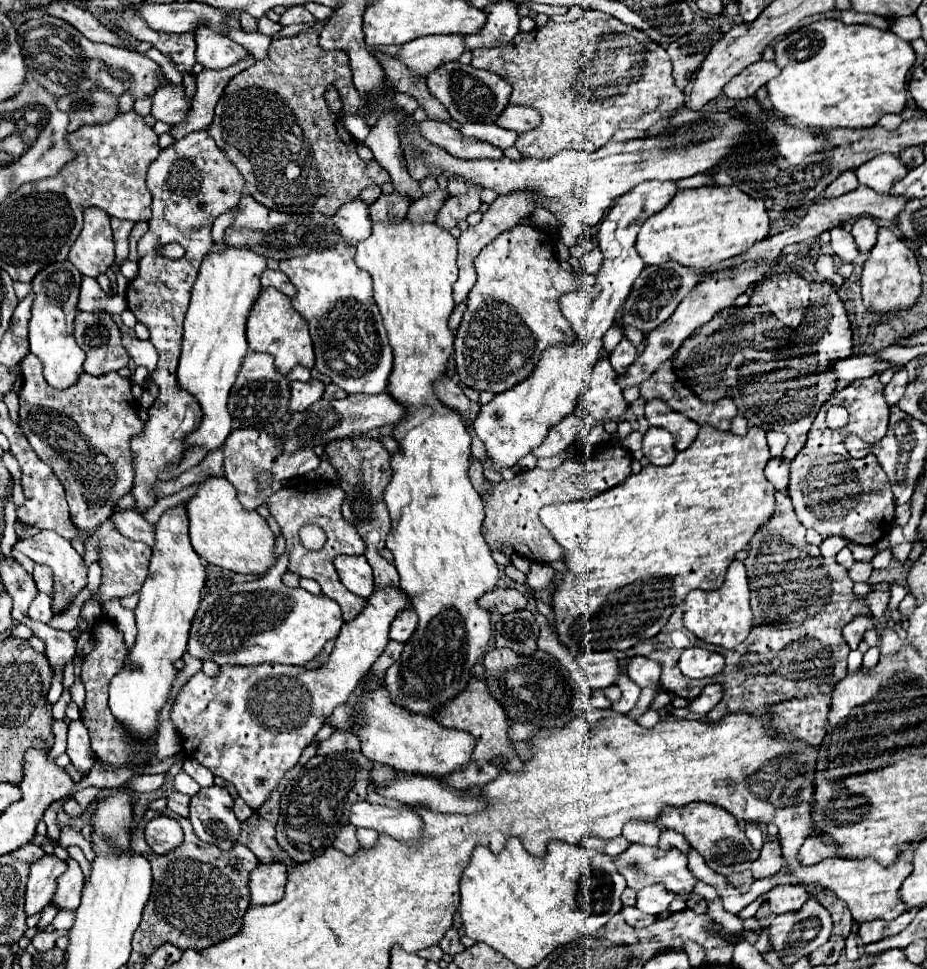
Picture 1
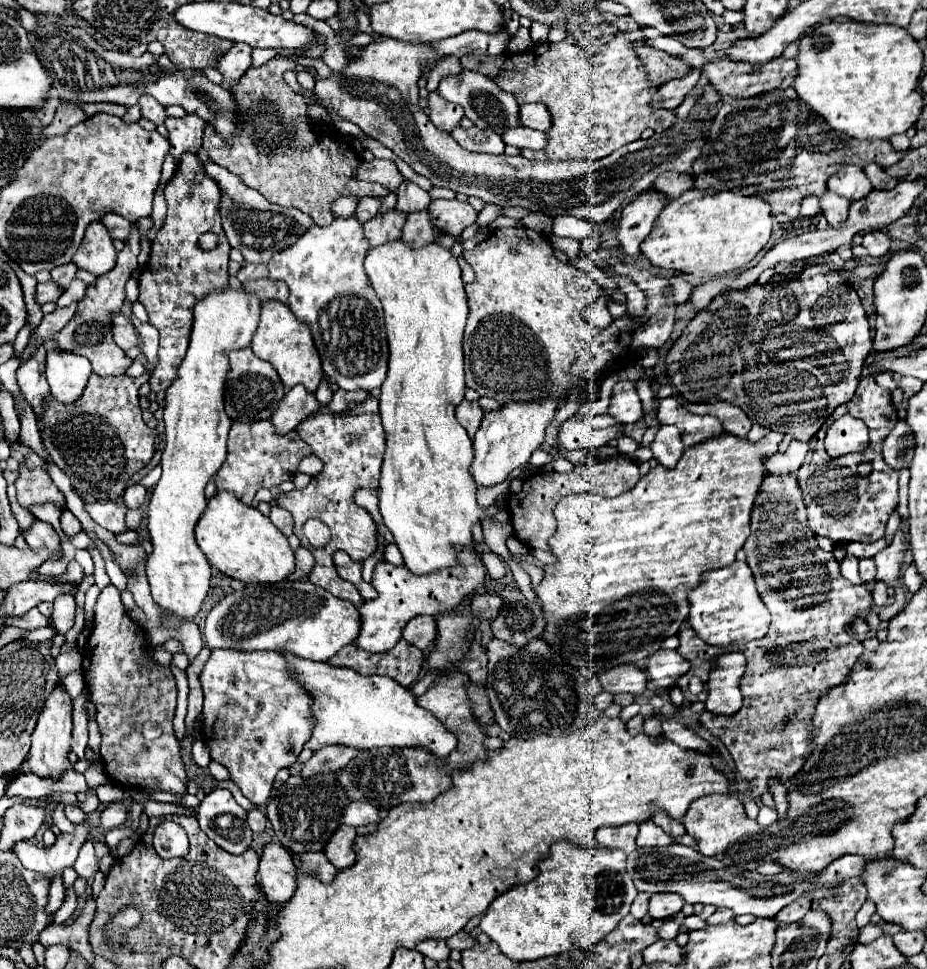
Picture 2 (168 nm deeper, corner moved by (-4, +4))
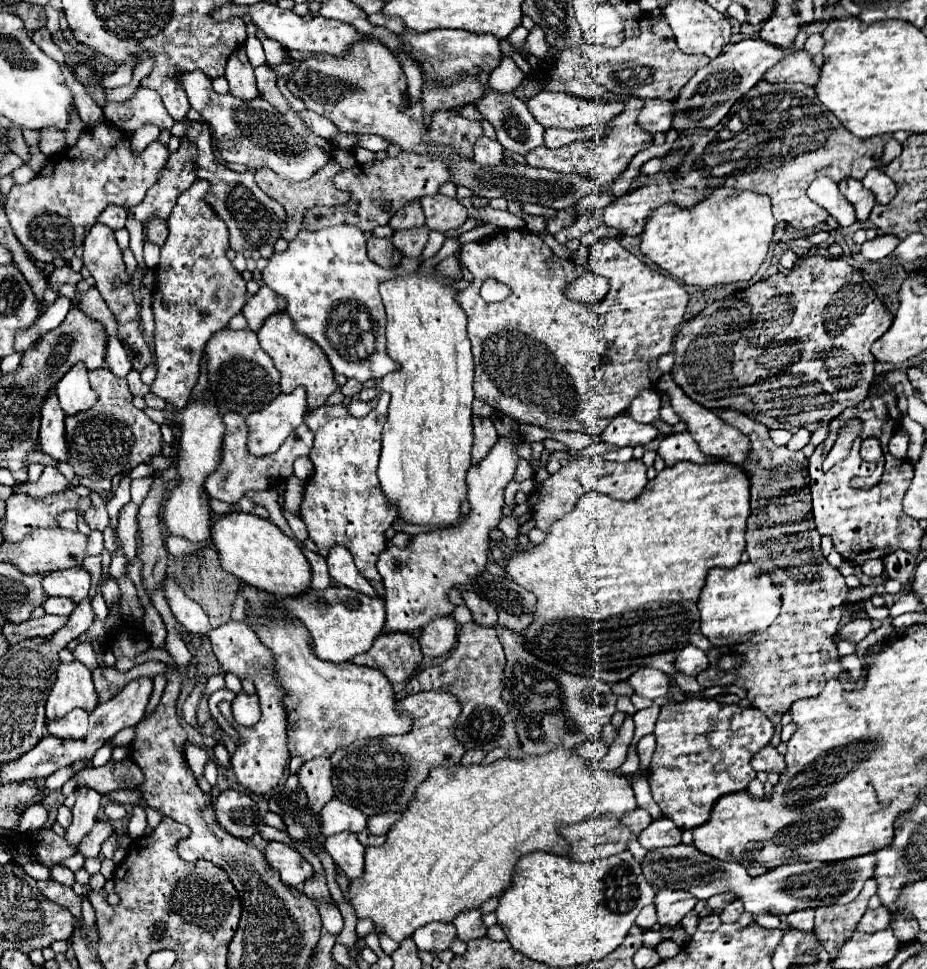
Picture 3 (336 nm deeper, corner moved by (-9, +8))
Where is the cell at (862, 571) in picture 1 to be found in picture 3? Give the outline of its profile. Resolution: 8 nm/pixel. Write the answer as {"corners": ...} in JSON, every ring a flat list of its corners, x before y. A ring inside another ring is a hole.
{"corners":[[871,559,871,561,867,561,863,567,863,573,865,575,869,575,869,577,881,577,883,575,883,561,881,559]]}

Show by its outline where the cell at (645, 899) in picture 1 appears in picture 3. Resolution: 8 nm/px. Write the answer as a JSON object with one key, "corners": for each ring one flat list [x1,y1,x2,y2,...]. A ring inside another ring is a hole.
{"corners":[[661,889,655,897,655,907,659,915,661,927,675,927,681,923,681,919,693,911,697,905,697,899,687,891,673,891,673,889]]}

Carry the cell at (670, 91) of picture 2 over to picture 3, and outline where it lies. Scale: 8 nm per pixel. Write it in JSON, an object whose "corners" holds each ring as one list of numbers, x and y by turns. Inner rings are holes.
{"corners":[[661,99,645,101,637,117,637,125,641,125,649,135,667,133,671,129,671,107,675,107,673,101,661,101]]}

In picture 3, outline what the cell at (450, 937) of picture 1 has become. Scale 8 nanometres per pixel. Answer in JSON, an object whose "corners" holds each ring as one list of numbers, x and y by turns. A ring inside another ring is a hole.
{"corners":[[469,909,469,911,459,913,453,919,453,925,457,927,457,937,465,943,471,939,479,939,479,937,487,935,487,927,483,923,481,909]]}

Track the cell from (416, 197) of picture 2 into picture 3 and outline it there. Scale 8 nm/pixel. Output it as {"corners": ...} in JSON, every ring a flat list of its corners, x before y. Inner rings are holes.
{"corners":[[411,203,407,207,401,207,395,217,389,221,389,227,393,231,401,231,401,229,413,229,413,227,423,227,425,225,425,217,423,217,423,209,421,203]]}

